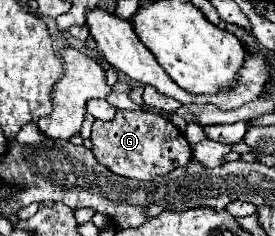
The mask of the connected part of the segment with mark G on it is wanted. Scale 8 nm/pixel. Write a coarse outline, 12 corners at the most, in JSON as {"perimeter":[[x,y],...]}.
{"perimeter":[[116,111],[94,121],[96,161],[150,181],[186,167],[192,149],[170,119]]}

